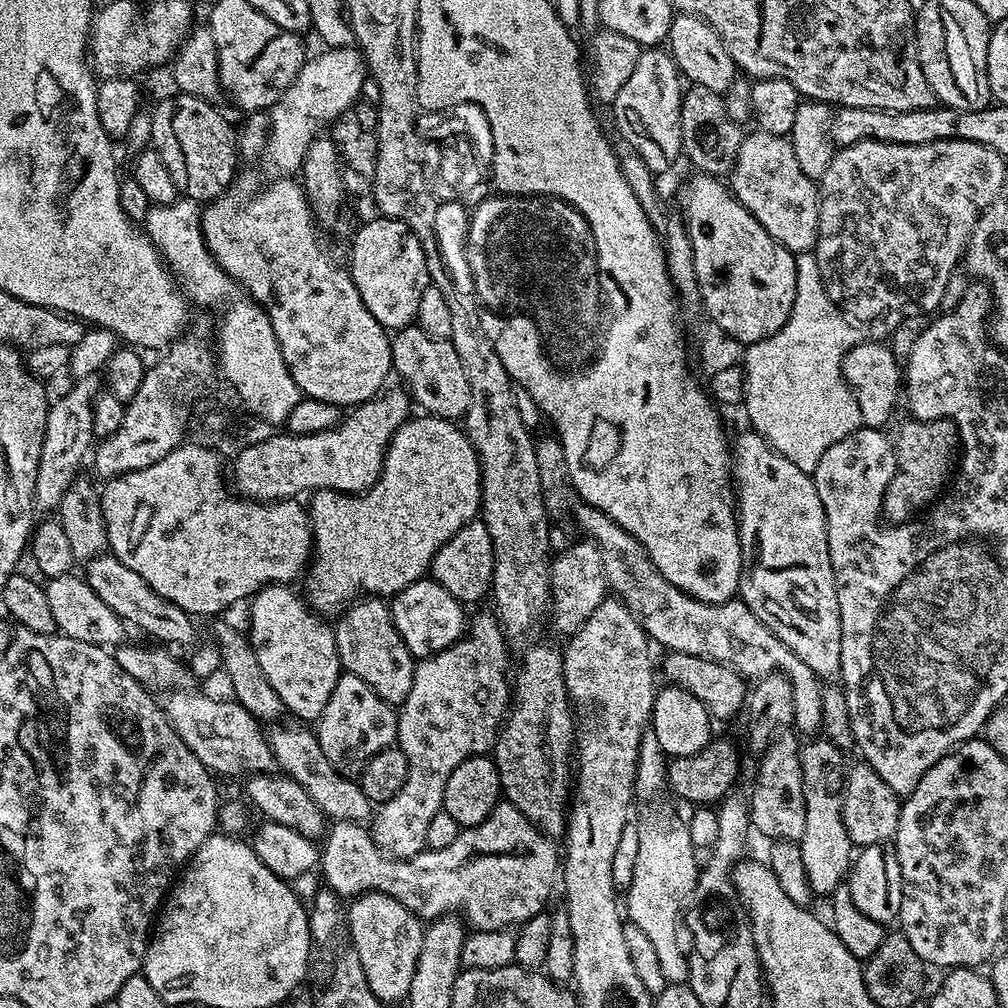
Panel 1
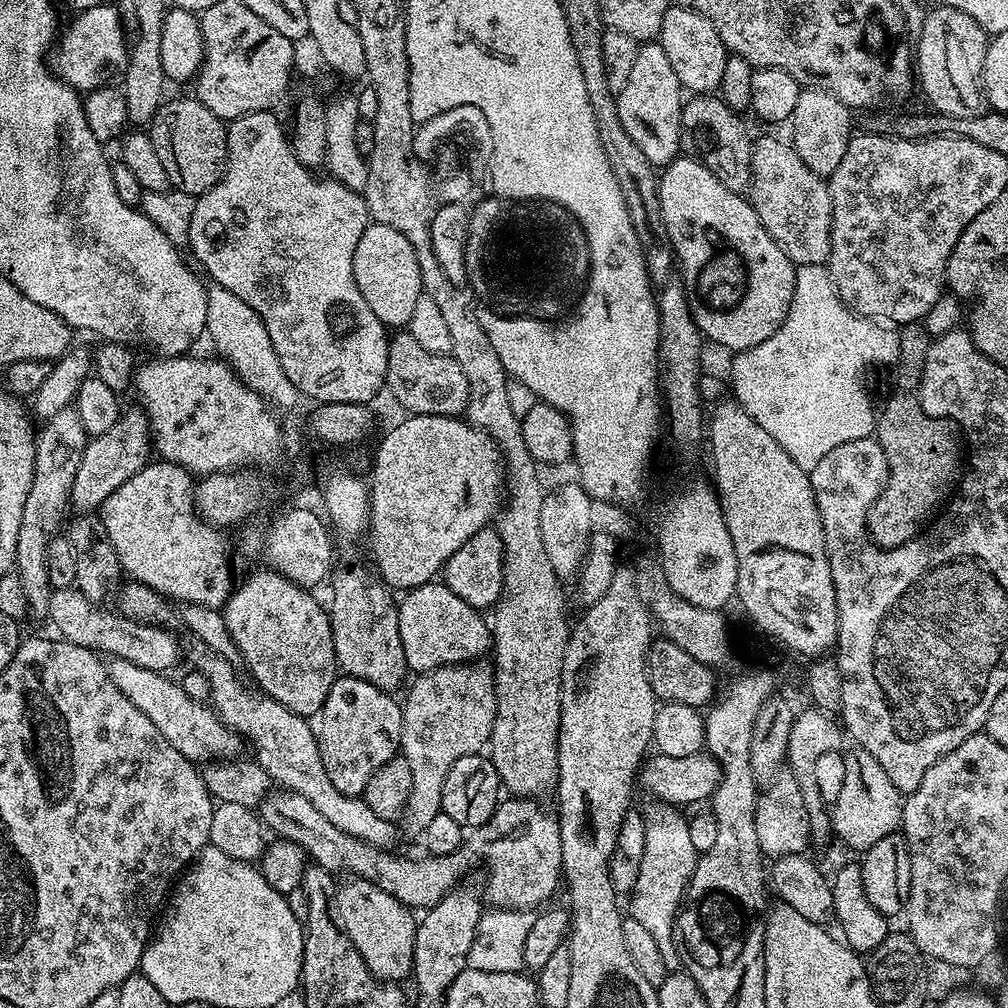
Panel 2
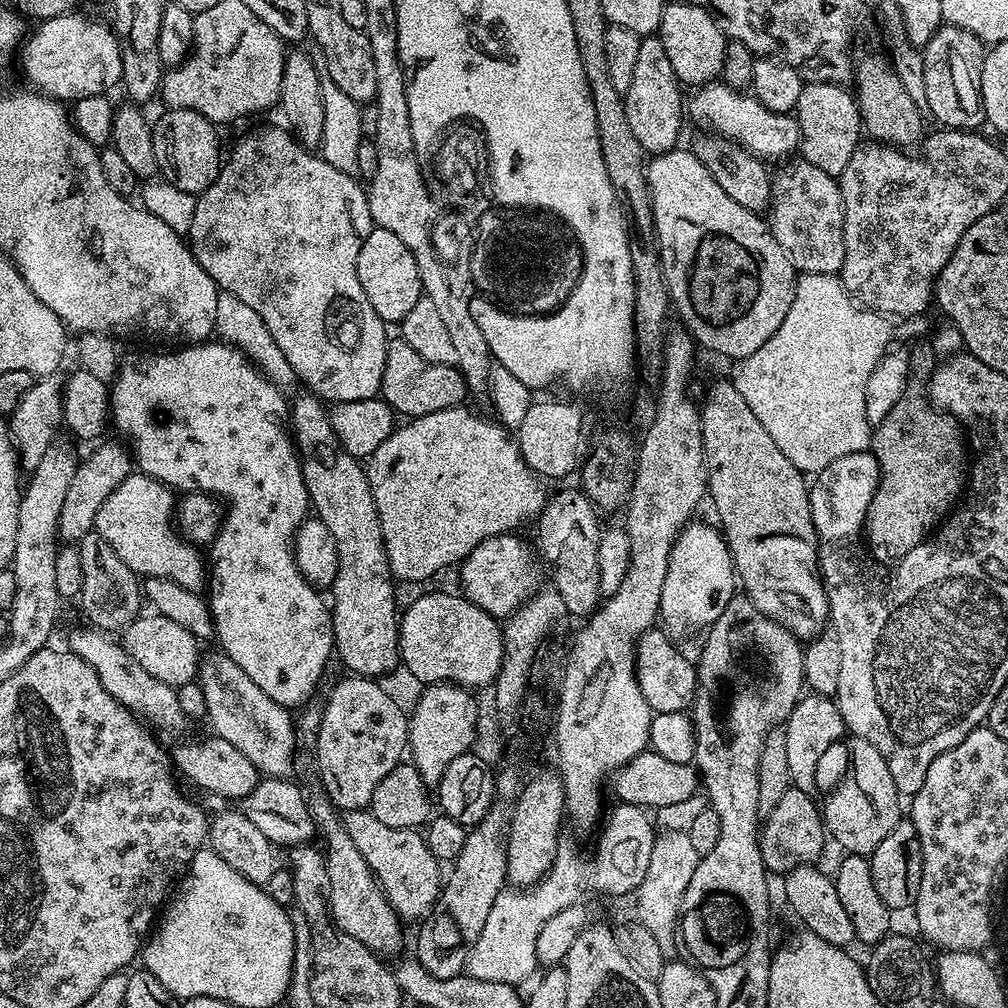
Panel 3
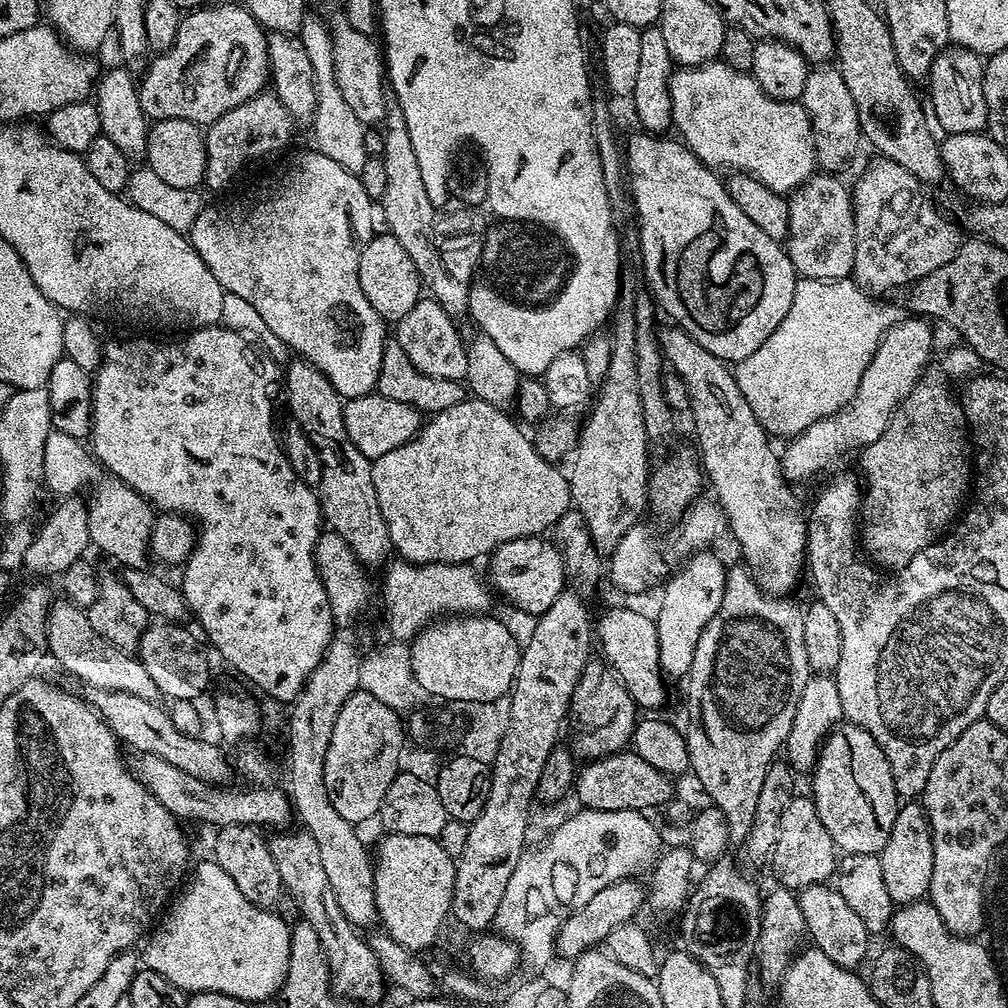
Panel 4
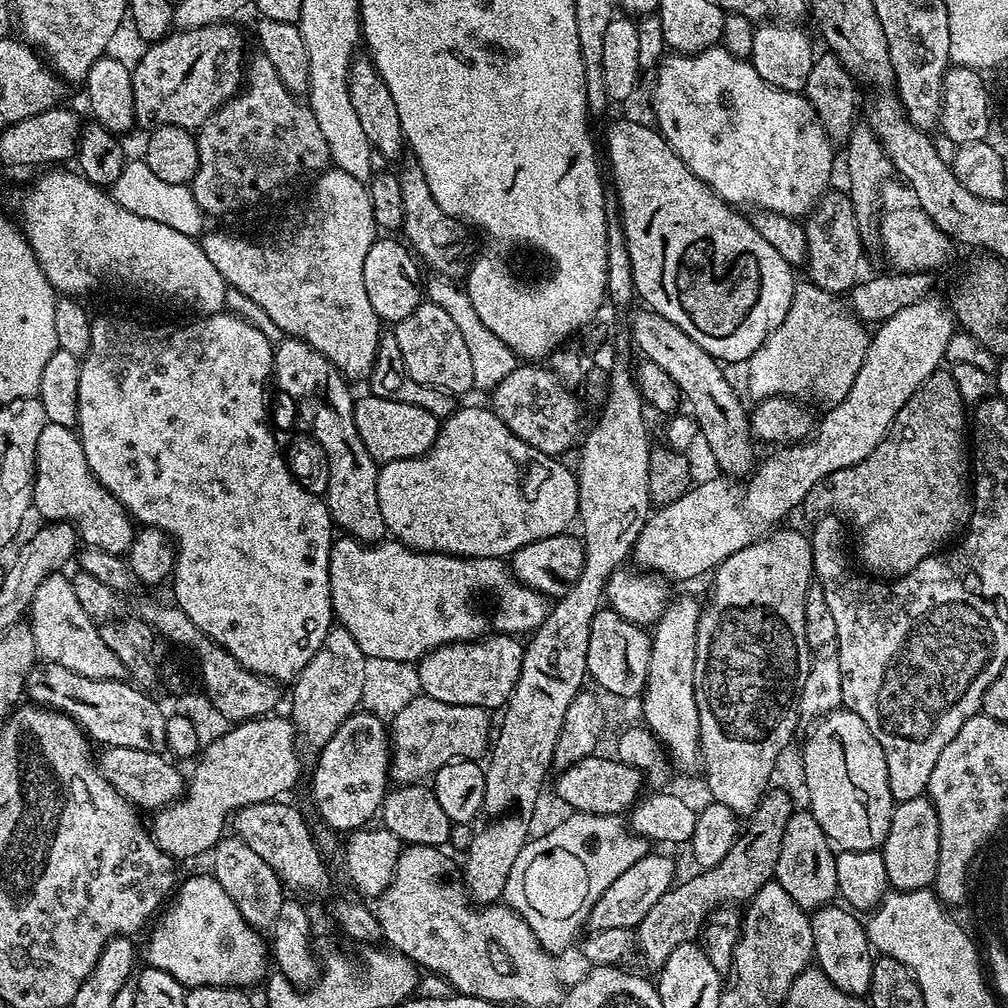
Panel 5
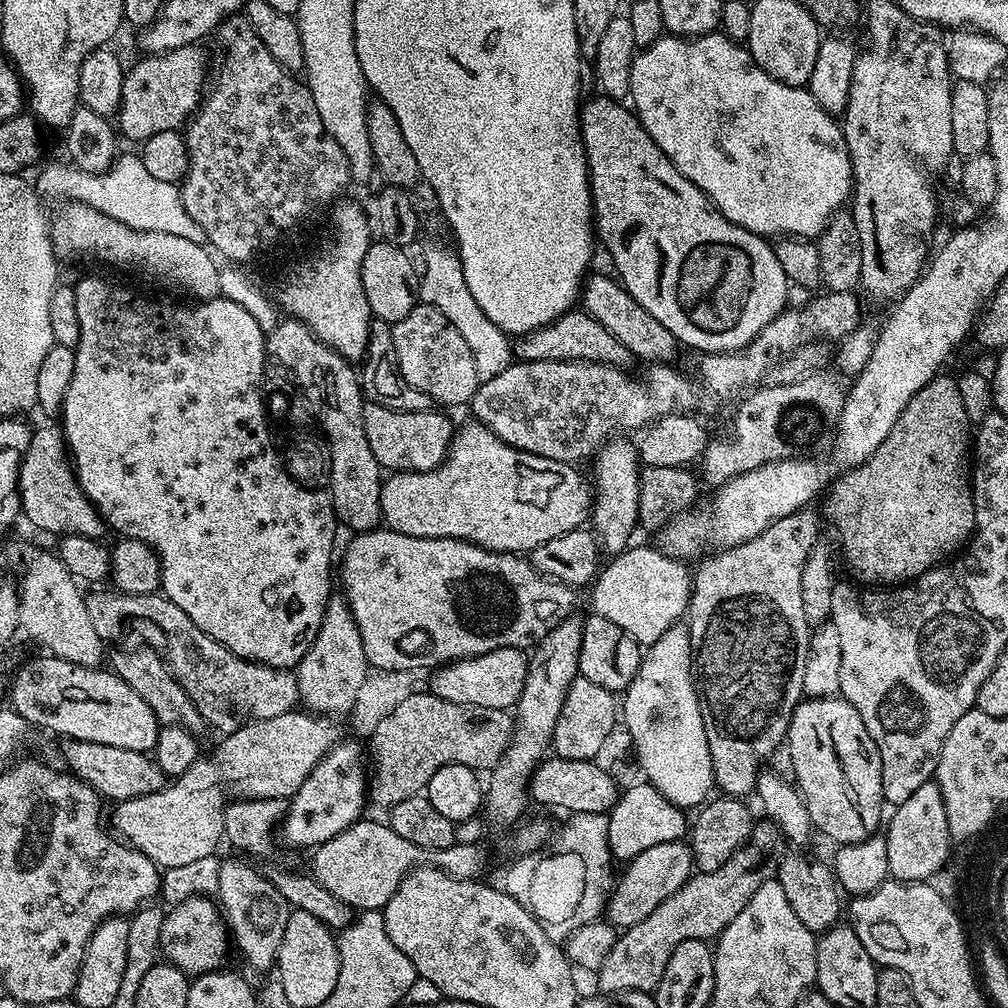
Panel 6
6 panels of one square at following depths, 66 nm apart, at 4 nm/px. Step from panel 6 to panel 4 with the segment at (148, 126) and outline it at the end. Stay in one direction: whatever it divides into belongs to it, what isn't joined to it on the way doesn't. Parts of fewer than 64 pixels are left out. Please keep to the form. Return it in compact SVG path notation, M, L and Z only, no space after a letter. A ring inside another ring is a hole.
M218 4L214 8L201 6L195 10L189 11L187 15L181 19L178 28L178 34L170 50L162 52L151 57L150 63L144 69L138 80L140 90L140 101L142 102L142 110L148 115L149 121L165 120L166 118L182 118L191 124L199 124L207 126L213 124L218 118L222 118L222 114L226 114L230 110L234 110L234 106L242 106L242 102L246 102L254 98L259 92L265 91L270 84L270 71L268 63L268 32L259 24L250 13L247 7L236 4Z

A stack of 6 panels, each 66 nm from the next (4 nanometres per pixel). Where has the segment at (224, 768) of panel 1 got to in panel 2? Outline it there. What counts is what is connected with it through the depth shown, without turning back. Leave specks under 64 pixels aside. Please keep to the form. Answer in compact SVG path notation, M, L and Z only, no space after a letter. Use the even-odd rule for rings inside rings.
M117 658L111 663L107 669L114 686L118 686L118 690L122 690L122 694L126 694L126 698L130 698L130 702L134 702L134 706L138 706L138 710L142 710L142 714L146 714L146 718L150 718L158 730L162 730L166 742L170 742L170 746L174 746L174 750L178 750L187 760L211 762L241 755L242 738L239 734L220 721L215 708L188 697L182 684L175 679L172 681L171 675L143 669Z

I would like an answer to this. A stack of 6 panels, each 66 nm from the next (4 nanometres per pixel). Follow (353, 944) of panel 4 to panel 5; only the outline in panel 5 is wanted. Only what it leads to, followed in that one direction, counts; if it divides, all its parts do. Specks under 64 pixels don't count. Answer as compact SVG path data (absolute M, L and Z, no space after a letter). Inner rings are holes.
M267 800L261 804L251 804L245 808L239 808L231 817L230 828L234 831L235 839L246 842L246 846L250 846L250 850L254 850L254 854L259 854L262 862L266 862L266 866L270 866L270 870L274 870L274 874L278 874L280 883L285 889L301 888L304 892L320 892L328 884L328 868L324 865L326 859L325 853L322 851L317 837L312 836L312 832L308 829L308 824L304 821L304 816L292 804L284 804L280 800Z

